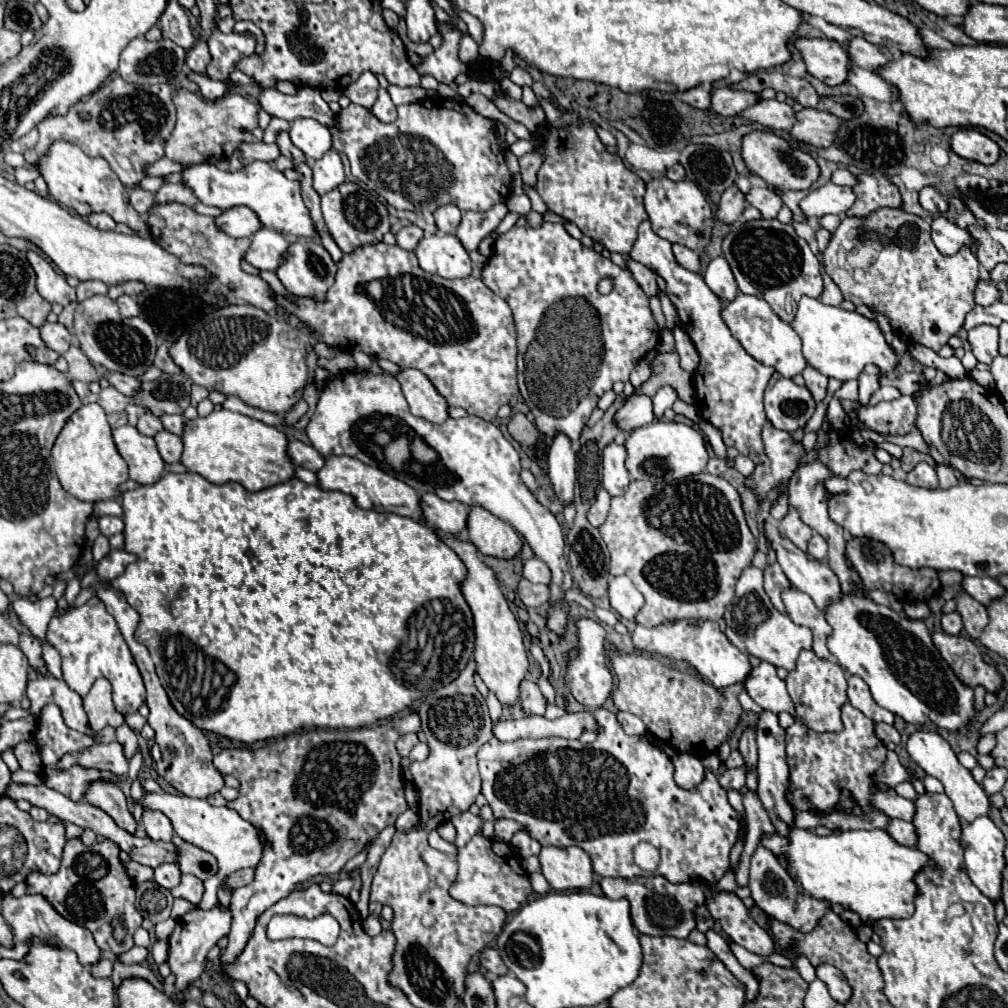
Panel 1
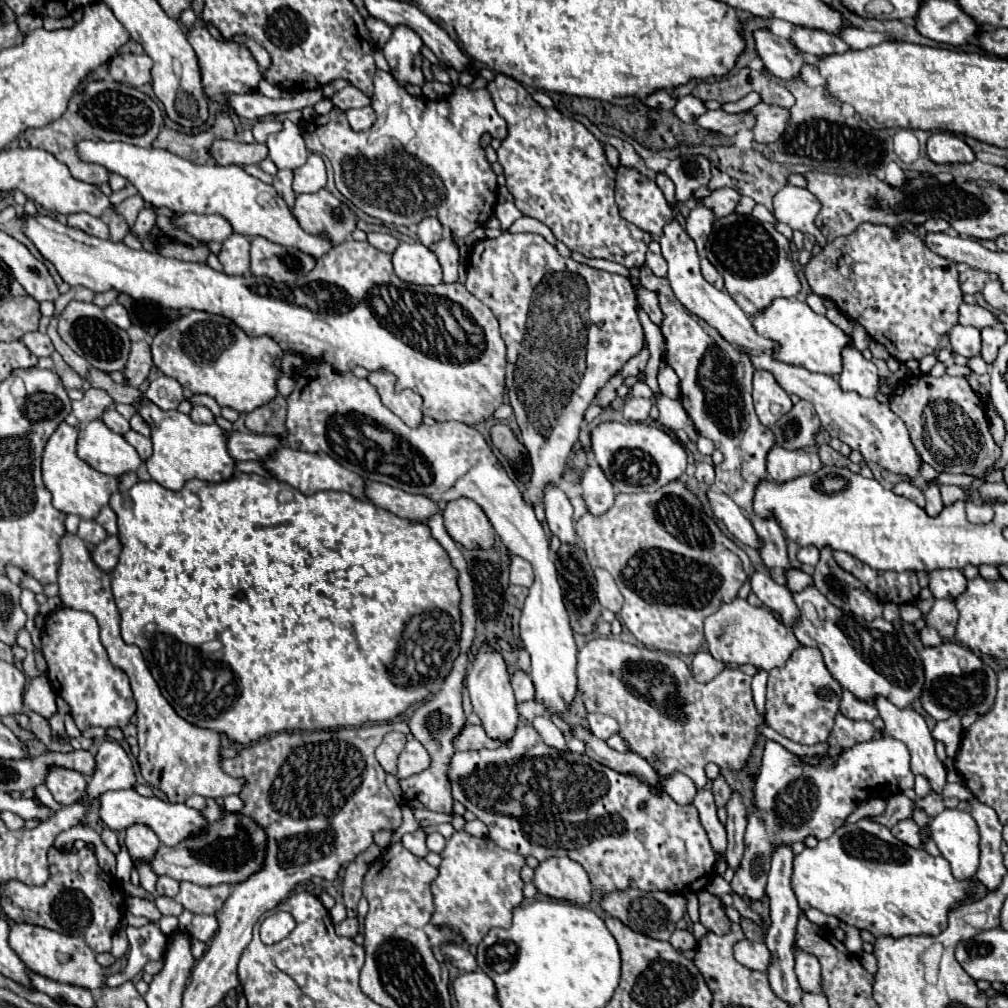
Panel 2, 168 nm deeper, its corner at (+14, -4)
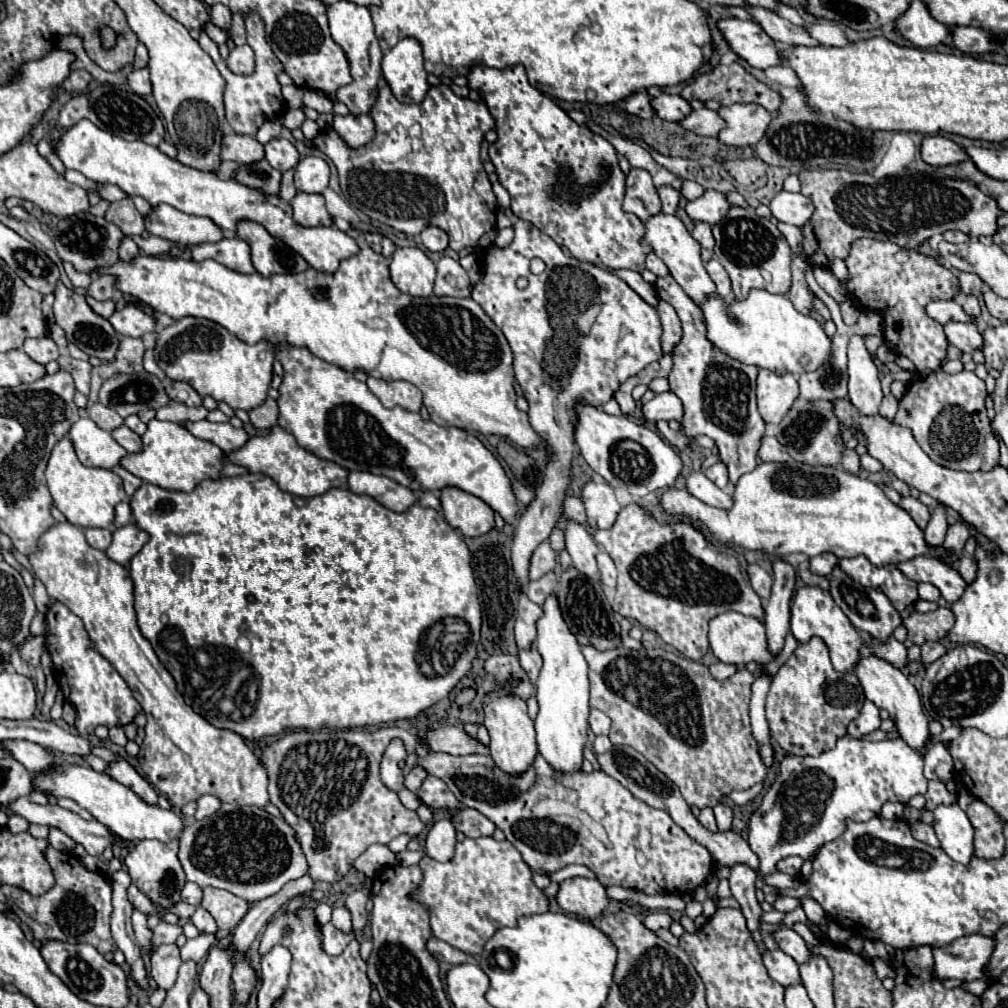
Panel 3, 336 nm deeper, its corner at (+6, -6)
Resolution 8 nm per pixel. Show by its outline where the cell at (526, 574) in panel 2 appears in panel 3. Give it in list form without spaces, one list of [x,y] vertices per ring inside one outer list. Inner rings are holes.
[[[548,540],[542,542],[542,544],[534,550],[534,554],[532,554],[532,558],[530,558],[530,580],[538,580],[538,578],[542,578],[544,574],[552,572],[552,570],[554,570],[554,564],[556,564],[556,558],[554,558],[554,556],[556,556],[556,554],[554,554],[554,550],[550,548]]]

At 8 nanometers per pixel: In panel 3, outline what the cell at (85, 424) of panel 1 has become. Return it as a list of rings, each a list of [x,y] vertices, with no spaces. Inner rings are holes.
[[[62,438],[54,446],[46,468],[46,480],[56,508],[68,518],[68,522],[84,528],[108,528],[114,522],[114,506],[128,500],[122,488],[122,478],[112,470],[82,466],[74,454],[74,444],[70,438]]]

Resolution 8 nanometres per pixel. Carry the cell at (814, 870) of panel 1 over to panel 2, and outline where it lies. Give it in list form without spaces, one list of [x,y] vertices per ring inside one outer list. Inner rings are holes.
[[[860,818],[854,824],[840,826],[828,840],[820,840],[816,848],[804,848],[802,854],[794,856],[792,888],[798,898],[802,912],[816,908],[824,914],[836,916],[838,920],[868,930],[872,936],[938,936],[948,926],[948,912],[986,896],[990,890],[976,880],[976,890],[970,892],[970,880],[954,880],[950,864],[942,856],[930,856],[926,850],[916,850],[900,842],[890,828],[874,822],[872,818]]]

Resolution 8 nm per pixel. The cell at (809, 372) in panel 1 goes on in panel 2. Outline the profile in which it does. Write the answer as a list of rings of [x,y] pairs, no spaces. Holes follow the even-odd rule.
[[[800,400],[784,414],[776,424],[770,426],[776,444],[786,450],[800,450],[816,444],[816,434],[820,430],[818,414],[808,400]]]

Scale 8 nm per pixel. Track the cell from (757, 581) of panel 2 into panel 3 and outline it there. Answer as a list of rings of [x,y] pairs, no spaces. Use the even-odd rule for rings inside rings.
[[[750,564],[748,566],[748,576],[750,576],[750,584],[754,588],[754,592],[762,598],[768,600],[770,598],[770,586],[772,586],[772,576],[760,568],[758,564]]]

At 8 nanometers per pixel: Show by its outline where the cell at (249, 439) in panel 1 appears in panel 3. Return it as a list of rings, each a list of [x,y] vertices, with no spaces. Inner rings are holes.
[[[154,418],[148,422],[142,444],[144,452],[128,454],[122,460],[122,466],[150,484],[156,484],[170,492],[190,492],[202,480],[220,480],[220,472],[226,460],[224,450],[214,446],[212,442],[196,438],[194,434],[190,434],[190,430],[186,430],[184,424]]]

